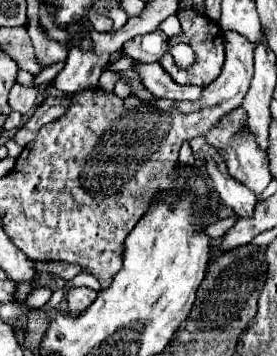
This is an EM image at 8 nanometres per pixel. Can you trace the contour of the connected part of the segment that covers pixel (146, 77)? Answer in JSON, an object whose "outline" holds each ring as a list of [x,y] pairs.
{"outline":[[[136,62],[134,70],[140,74],[142,84],[156,96],[156,98],[168,98],[168,100],[198,100],[202,94],[200,86],[182,86],[176,84],[170,74],[160,64],[142,64]]]}

